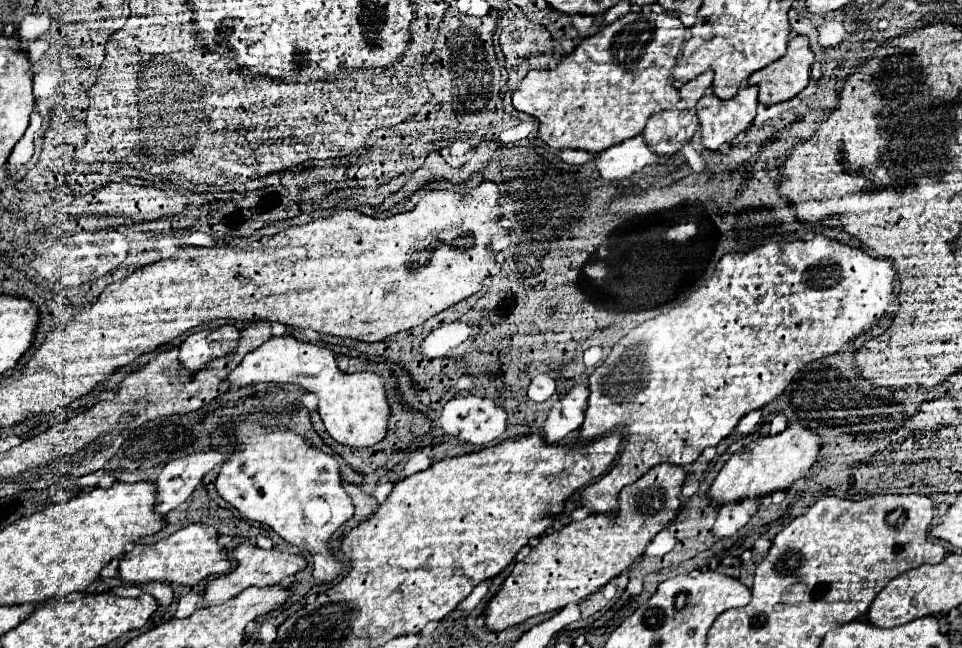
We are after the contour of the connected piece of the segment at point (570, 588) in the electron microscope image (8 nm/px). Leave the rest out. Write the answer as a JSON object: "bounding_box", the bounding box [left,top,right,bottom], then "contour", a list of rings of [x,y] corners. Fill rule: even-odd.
{"bounding_box":[484,464,684,632],"contour":[[[658,464],[650,472],[646,472],[638,482],[624,486],[620,490],[616,514],[612,514],[612,516],[610,514],[590,514],[584,520],[570,522],[570,524],[562,526],[560,530],[552,530],[552,532],[544,534],[540,538],[540,544],[534,546],[532,552],[524,560],[514,564],[512,574],[502,582],[496,596],[492,596],[492,600],[488,602],[486,612],[484,612],[486,628],[492,632],[500,632],[500,630],[506,630],[514,624],[520,624],[520,622],[536,616],[536,614],[556,612],[572,602],[584,600],[588,594],[596,592],[606,582],[616,578],[622,570],[626,570],[630,564],[634,564],[644,554],[648,542],[660,530],[664,530],[670,520],[674,520],[674,516],[678,514],[678,508],[680,508],[678,494],[680,494],[682,484],[684,484],[684,470],[680,466]]]}

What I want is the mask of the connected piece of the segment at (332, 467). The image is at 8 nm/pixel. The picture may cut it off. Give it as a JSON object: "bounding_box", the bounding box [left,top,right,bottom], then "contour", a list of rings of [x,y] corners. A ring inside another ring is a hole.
{"bounding_box":[216,424,354,584],"contour":[[[242,424],[238,428],[236,444],[238,444],[236,452],[222,464],[222,470],[216,478],[218,494],[248,520],[274,528],[274,532],[280,534],[286,542],[294,544],[302,552],[310,552],[314,558],[312,575],[316,584],[335,580],[347,564],[328,552],[328,540],[336,532],[336,528],[342,526],[346,520],[350,520],[354,514],[350,496],[340,484],[342,480],[340,480],[336,458],[322,450],[312,448],[310,444],[304,442],[302,436],[294,432],[266,430],[262,426],[252,426],[252,424]],[[315,554],[322,555],[322,560],[315,560],[317,557]]]}

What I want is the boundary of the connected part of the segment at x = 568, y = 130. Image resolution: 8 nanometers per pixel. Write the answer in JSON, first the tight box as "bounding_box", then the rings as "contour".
{"bounding_box":[512,10,686,152],"contour":[[[650,10],[628,12],[604,30],[588,36],[576,46],[568,56],[564,56],[552,70],[530,70],[512,94],[512,104],[516,110],[534,116],[540,122],[538,138],[554,150],[580,148],[588,152],[602,152],[614,144],[620,144],[636,134],[640,134],[648,118],[658,112],[672,108],[678,102],[678,88],[670,78],[672,66],[678,62],[682,44],[686,42],[686,26],[680,22],[678,14],[662,12],[654,14]]]}

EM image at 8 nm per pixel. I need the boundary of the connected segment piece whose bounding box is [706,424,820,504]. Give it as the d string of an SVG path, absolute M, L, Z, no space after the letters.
M800 424L788 426L782 434L764 436L748 444L742 452L734 454L720 470L716 480L708 490L708 500L716 504L732 504L748 498L762 498L766 494L788 490L796 480L800 480L814 464L820 450L820 438Z

